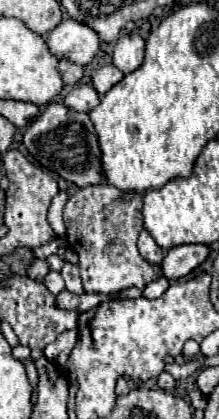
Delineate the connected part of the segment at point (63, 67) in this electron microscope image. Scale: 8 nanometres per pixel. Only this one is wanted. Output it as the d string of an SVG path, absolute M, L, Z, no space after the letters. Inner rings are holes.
M61 59L61 61L59 61L59 71L61 71L61 77L63 77L63 81L65 81L67 85L79 83L81 77L85 75L85 69L83 69L81 65L71 63L71 61L67 61L67 59Z

